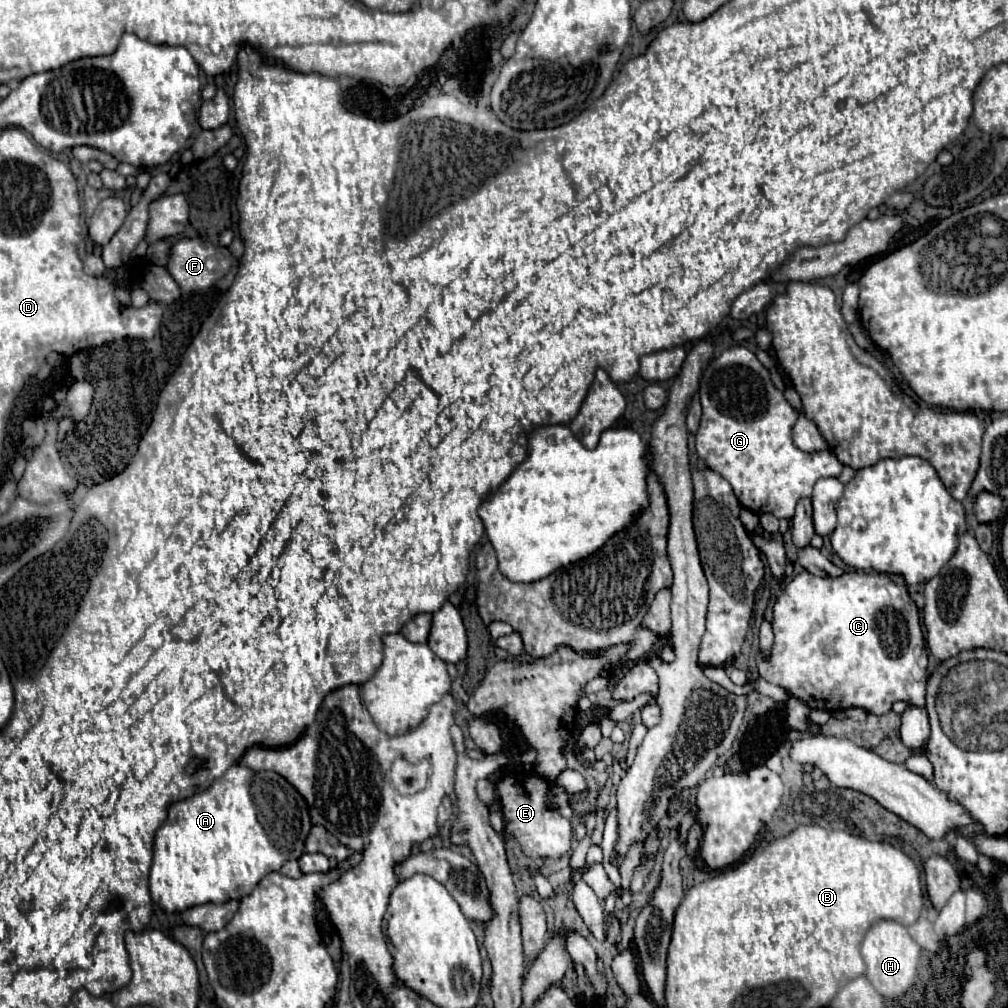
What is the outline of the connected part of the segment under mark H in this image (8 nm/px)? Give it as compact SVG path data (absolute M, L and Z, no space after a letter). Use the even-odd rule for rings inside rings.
M878 920L864 936L862 942L862 958L866 962L866 978L872 982L872 986L884 996L884 998L898 998L916 980L918 972L918 958L920 958L920 946L914 942L914 938L908 934L906 926L894 920Z

